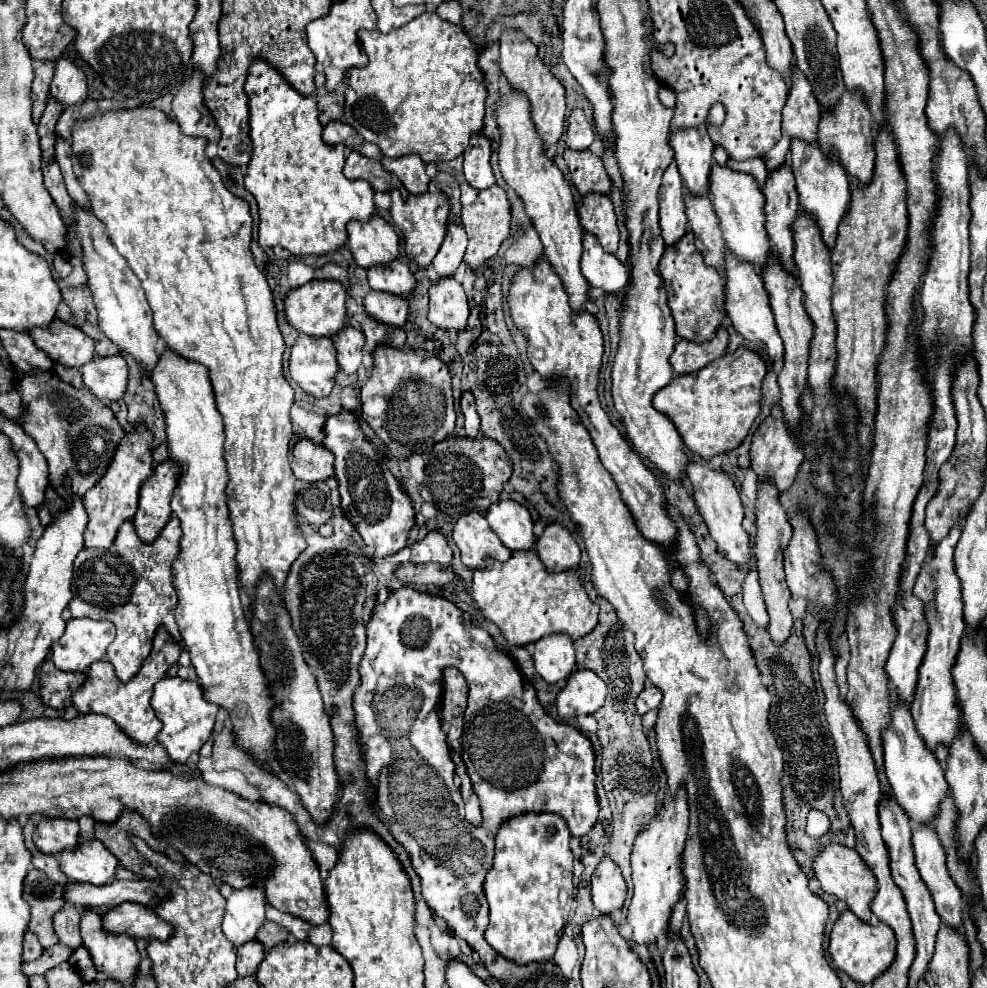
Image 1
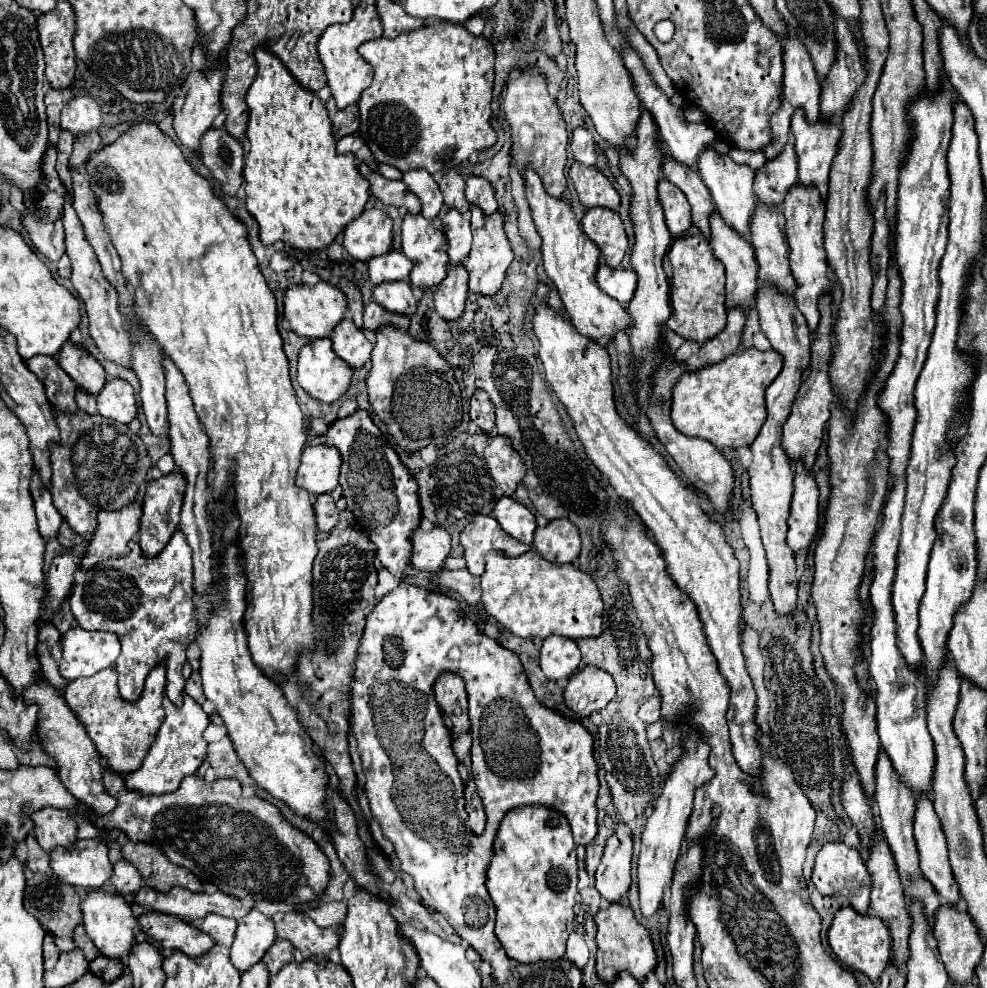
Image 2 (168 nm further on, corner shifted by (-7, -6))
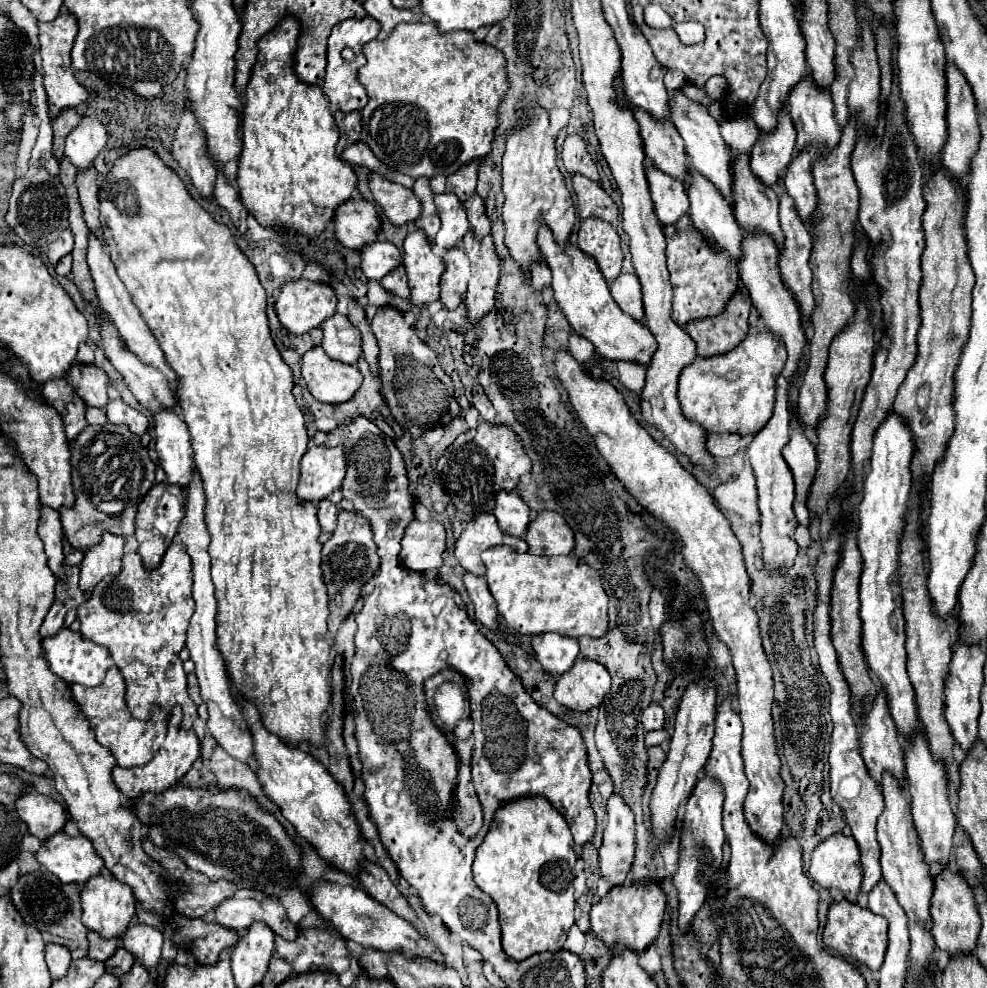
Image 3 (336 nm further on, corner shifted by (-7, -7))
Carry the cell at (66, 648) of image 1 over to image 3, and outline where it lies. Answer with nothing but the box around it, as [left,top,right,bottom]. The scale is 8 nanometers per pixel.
[43,628,109,686]

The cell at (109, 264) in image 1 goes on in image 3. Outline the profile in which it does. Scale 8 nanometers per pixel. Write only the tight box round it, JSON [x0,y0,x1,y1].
[155,410,193,492]

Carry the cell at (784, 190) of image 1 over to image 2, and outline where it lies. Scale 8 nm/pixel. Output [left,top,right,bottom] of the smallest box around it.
[755,139,795,205]

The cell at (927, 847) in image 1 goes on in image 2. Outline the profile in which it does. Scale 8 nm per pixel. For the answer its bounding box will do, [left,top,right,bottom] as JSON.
[915,795,959,907]

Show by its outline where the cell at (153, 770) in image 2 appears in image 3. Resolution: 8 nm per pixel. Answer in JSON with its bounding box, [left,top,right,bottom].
[113,706,199,800]

